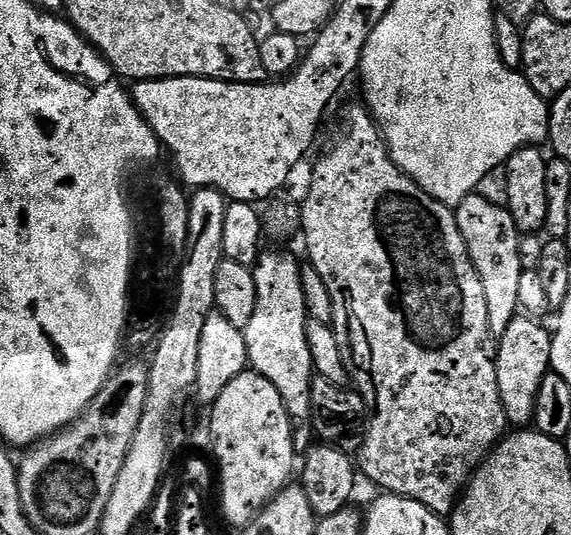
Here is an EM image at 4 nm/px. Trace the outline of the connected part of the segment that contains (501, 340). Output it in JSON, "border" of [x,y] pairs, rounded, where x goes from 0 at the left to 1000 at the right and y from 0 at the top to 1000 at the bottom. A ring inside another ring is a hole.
{"border":[[[905,589],[897,606],[872,630],[867,654],[869,708],[883,757],[886,789],[895,800],[914,802],[933,793],[939,735],[951,705],[960,699],[968,628],[925,589]]]}

